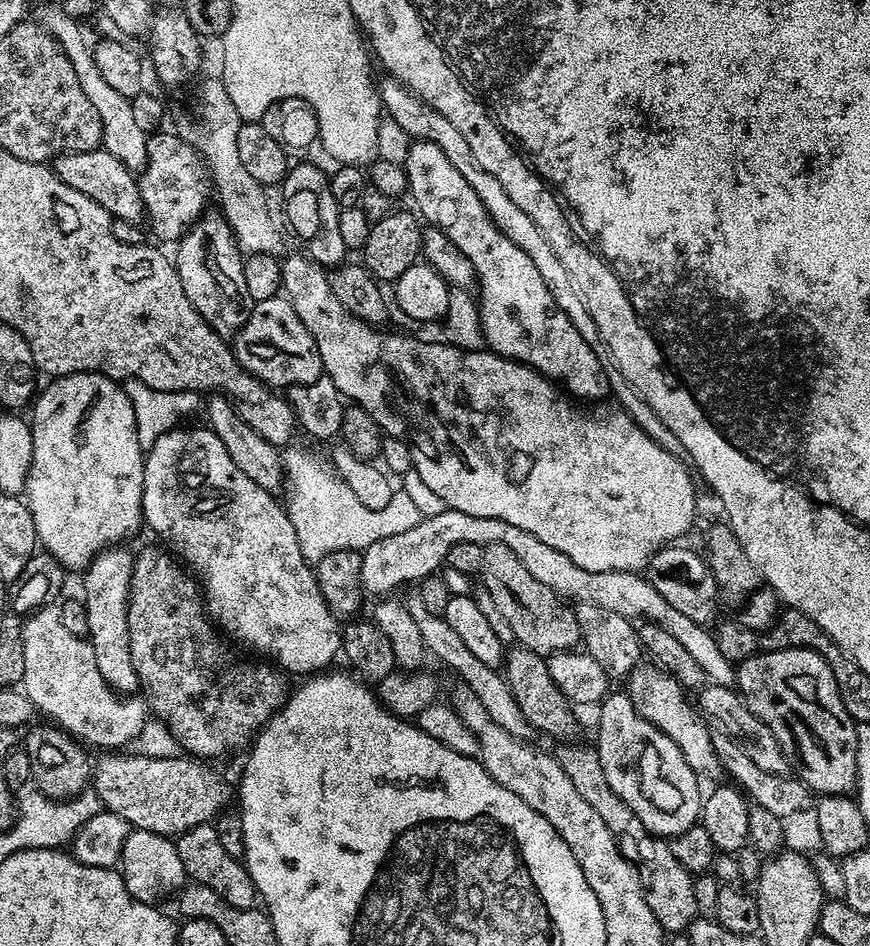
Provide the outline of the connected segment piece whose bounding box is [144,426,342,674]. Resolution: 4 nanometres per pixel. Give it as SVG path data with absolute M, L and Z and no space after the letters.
M177 426L158 437L154 446L147 449L144 524L152 527L194 573L206 601L207 615L229 637L232 635L233 641L241 640L246 647L261 652L264 655L261 657L275 662L285 673L316 674L327 669L335 656L341 655L342 632L320 592L315 571L306 563L299 548L298 535L285 505L276 499L273 493L258 486L258 482L250 482L250 478L234 466L234 458L226 454L222 438L207 426L192 428L189 432L184 426Z

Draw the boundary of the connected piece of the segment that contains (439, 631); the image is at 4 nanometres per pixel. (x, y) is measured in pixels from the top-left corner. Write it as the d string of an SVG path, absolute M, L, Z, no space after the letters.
M412 586L406 591L408 592L404 594L404 601L414 622L417 623L418 630L421 631L425 649L431 655L433 652L446 667L453 668L460 675L459 679L467 688L474 690L474 694L478 694L478 702L482 702L482 706L486 706L490 718L494 718L494 722L498 726L502 726L502 730L506 730L506 734L514 734L514 738L519 740L531 741L534 730L522 714L522 710L518 708L518 702L514 700L514 694L503 675L497 669L487 668L482 662L478 662L478 658L474 658L474 653L464 645L462 638L451 629L444 617L430 613L430 610L423 604L419 587Z

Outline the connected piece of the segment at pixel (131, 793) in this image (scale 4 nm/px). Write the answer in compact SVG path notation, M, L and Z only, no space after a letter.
M104 754L100 761L95 761L94 767L90 772L90 784L94 789L95 794L99 797L101 805L107 811L118 814L118 818L122 818L133 829L140 829L142 831L152 831L154 834L166 836L169 838L175 838L181 836L186 830L190 830L194 826L199 824L212 824L221 813L225 811L229 806L228 804L228 784L219 776L216 772L211 772L208 768L203 768L203 763L197 762L195 759L189 758L184 754L177 754L174 756L164 757L144 757L135 756L131 754Z

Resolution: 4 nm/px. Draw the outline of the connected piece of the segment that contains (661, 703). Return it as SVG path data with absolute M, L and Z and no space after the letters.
M638 666L626 677L626 694L632 700L634 710L638 710L638 714L642 714L646 722L662 730L662 734L666 734L666 738L670 738L670 742L674 742L674 746L682 750L690 770L694 770L697 777L721 775L720 759L712 745L714 732L709 721L697 711L693 701L692 704L688 701L689 693L680 687L673 676L659 666L644 667Z

